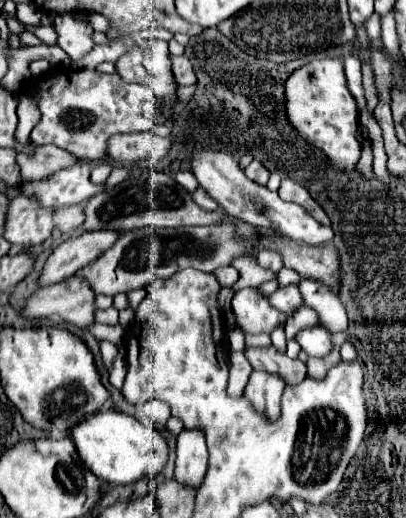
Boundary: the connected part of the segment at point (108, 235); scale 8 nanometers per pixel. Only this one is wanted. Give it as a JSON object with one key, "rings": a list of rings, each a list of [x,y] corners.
{"rings":[[[113,230],[83,232],[77,238],[71,236],[49,254],[37,280],[39,286],[51,286],[75,276],[75,270],[79,270],[79,266],[87,266],[87,262],[107,250],[115,238],[119,238],[119,234]]]}

